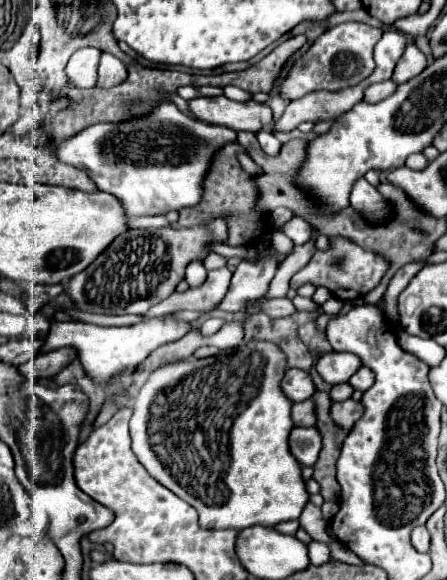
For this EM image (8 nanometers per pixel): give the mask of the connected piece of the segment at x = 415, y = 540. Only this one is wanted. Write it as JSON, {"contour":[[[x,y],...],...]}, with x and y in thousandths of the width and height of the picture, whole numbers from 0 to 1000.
{"contour":[[[937,905],[937,909],[924,912],[924,919],[919,919],[919,936],[924,936],[924,943],[928,943],[933,950],[942,950],[942,953],[960,950],[960,916],[955,916],[951,905]]]}

